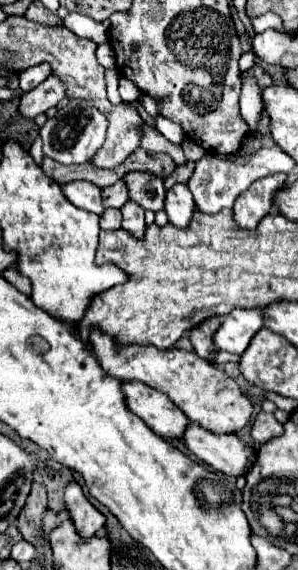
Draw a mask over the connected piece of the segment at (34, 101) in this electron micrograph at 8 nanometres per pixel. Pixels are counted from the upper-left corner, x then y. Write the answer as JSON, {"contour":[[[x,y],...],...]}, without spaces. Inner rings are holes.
{"contour":[[[50,74],[40,86],[22,94],[20,106],[18,106],[18,116],[26,118],[26,120],[34,120],[38,114],[56,106],[62,98],[66,98],[64,84],[56,76]]]}

